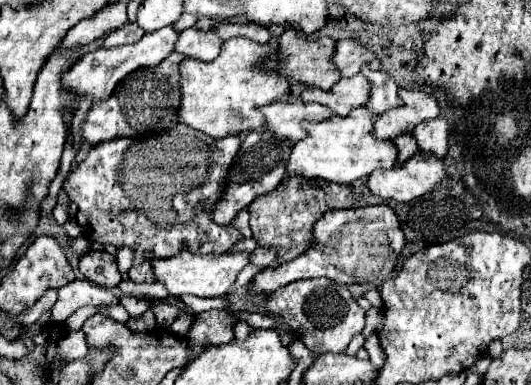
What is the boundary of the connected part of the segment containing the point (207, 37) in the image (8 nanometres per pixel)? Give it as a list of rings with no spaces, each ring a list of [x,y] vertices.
[[[195,26],[181,33],[175,44],[175,51],[185,53],[187,57],[197,57],[205,62],[210,62],[217,57],[218,47],[221,45],[213,30],[203,31]]]

